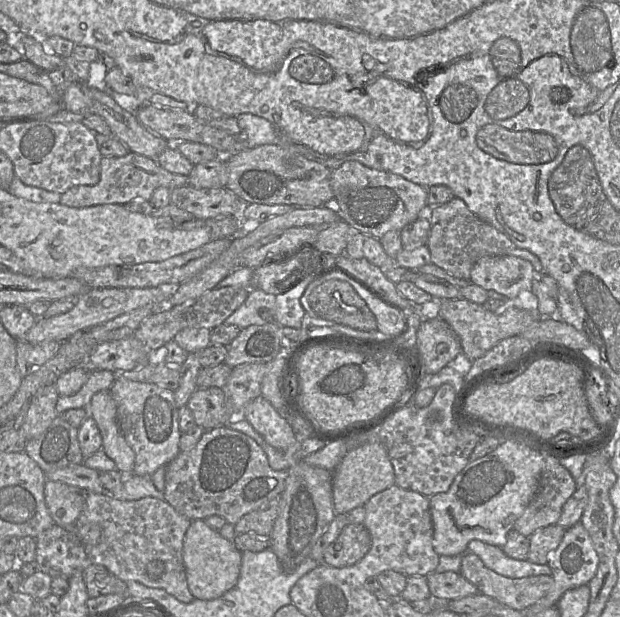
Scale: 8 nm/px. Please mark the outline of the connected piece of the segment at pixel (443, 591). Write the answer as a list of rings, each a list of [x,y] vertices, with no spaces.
[[[447,571],[426,575],[431,596],[436,599],[454,600],[481,594],[478,588],[460,573]]]

